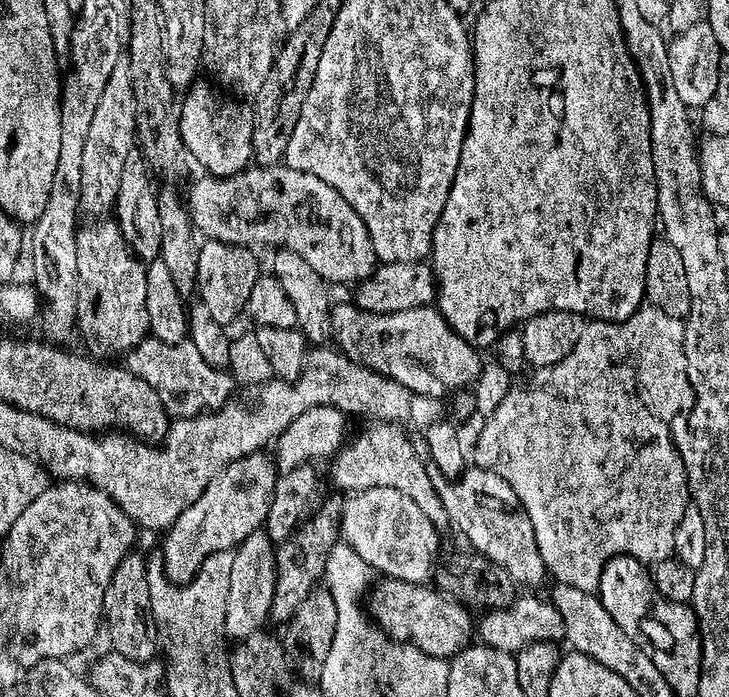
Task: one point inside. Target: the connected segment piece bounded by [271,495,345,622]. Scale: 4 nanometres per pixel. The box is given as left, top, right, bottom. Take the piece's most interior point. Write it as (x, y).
(300, 562)

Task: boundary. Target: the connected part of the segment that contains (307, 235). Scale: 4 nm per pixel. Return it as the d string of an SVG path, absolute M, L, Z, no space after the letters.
M249 166L240 172L235 172L232 176L209 176L201 175L201 180L196 180L192 185L186 188L186 203L188 205L188 213L192 219L192 225L196 227L197 233L201 237L217 240L223 244L239 244L241 246L257 246L256 244L276 244L280 248L288 248L292 252L302 254L302 258L306 258L306 262L310 262L310 266L314 266L314 270L318 270L318 274L329 285L335 284L352 284L359 285L361 280L368 279L378 267L376 259L376 251L372 245L372 239L368 233L367 226L362 222L362 218L354 211L348 203L342 198L342 194L338 194L330 186L326 186L326 182L322 182L322 178L314 178L314 174L306 174L302 170L294 170L287 166L277 167L259 167Z

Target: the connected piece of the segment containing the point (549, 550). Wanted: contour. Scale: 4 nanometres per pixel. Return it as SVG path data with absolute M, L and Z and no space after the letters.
M642 306L630 318L619 322L592 320L585 323L582 338L578 338L578 346L574 346L574 350L570 350L570 354L566 354L562 362L558 362L555 366L535 369L531 373L532 381L525 388L519 386L512 388L508 397L500 404L498 411L500 428L496 428L495 419L488 418L483 421L484 429L476 440L475 463L496 471L517 492L522 506L533 522L534 536L537 538L537 546L545 562L547 575L555 583L596 590L600 587L602 570L610 558L633 556L645 566L651 566L673 555L674 534L690 503L684 464L680 461L675 444L672 443L672 423L681 414L686 414L692 409L692 387L690 378L684 375L684 366L684 320L666 314L666 310Z

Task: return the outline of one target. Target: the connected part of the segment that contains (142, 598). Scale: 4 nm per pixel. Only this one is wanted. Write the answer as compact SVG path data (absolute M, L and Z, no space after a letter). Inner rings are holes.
M132 552L124 557L122 562L116 567L111 576L111 585L106 588L103 594L103 619L106 636L116 636L109 647L111 651L122 654L123 657L130 658L132 661L144 663L153 659L154 644L150 636L151 625L147 625L136 612L151 612L152 599L149 592L148 569L145 559ZM124 612L124 616L120 616Z

